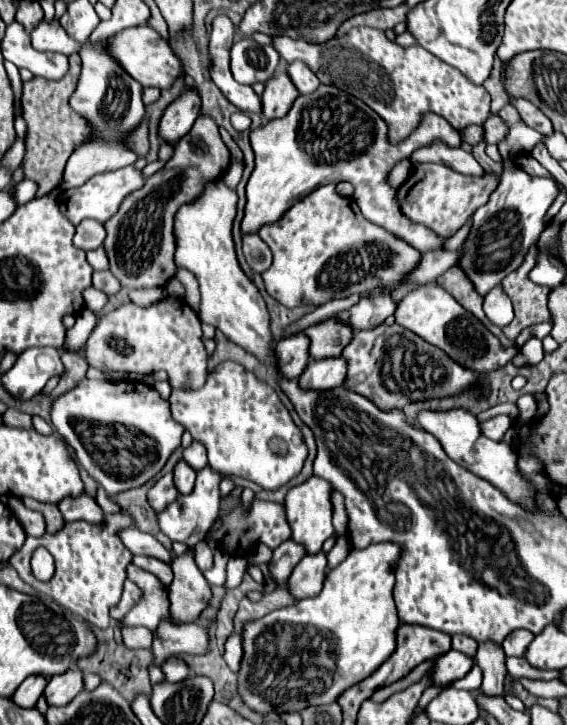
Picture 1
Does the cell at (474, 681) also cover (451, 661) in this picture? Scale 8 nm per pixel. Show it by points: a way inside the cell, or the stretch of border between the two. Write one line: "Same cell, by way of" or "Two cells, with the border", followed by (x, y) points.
Two cells, with the border (451, 687), (452, 683), (456, 682), (456, 680), (458, 679), (462, 679), (473, 668), (473, 665), (475, 664)

